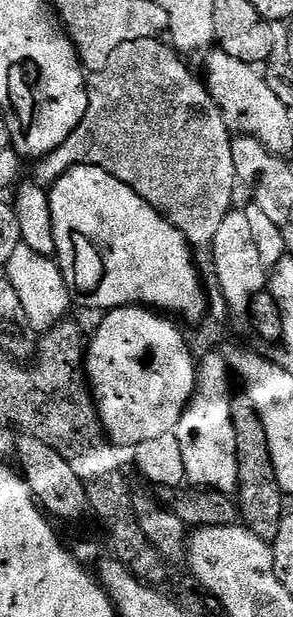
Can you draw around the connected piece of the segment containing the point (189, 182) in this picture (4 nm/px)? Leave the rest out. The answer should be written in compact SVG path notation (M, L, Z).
M160 39L123 42L123 46L119 46L119 50L115 50L115 54L111 54L111 58L107 61L107 66L103 66L103 70L94 72L88 77L89 105L87 106L87 114L83 114L83 122L79 122L77 129L54 152L40 157L36 161L37 177L35 177L35 180L38 185L52 186L64 172L71 170L75 166L95 166L96 168L102 168L103 170L107 170L107 174L119 178L119 182L131 186L135 190L135 194L139 194L139 198L143 198L155 210L163 213L185 235L187 242L194 249L208 249L213 243L215 234L219 234L219 230L223 226L223 218L227 218L227 214L234 207L233 191L239 188L237 171L235 170L235 158L233 157L234 137L229 131L229 127L219 110L219 106L211 98L209 89L199 79L198 73L196 76L181 61L184 59L168 43L165 43L166 45L161 43L165 42L162 42Z

